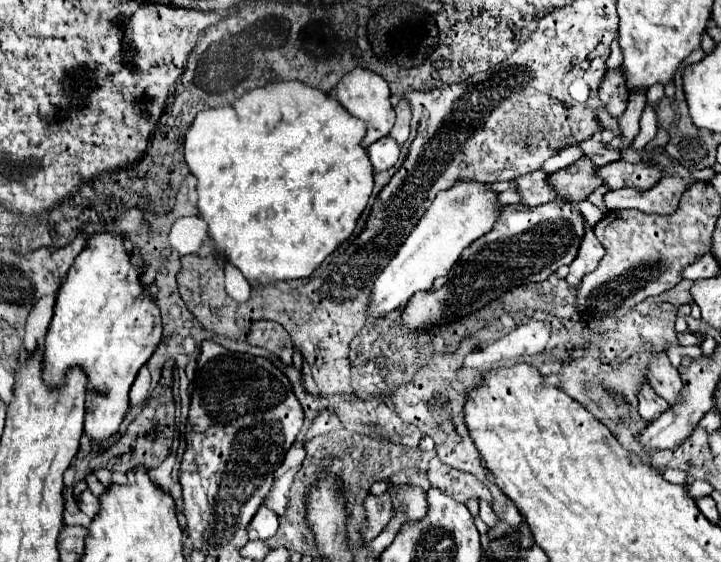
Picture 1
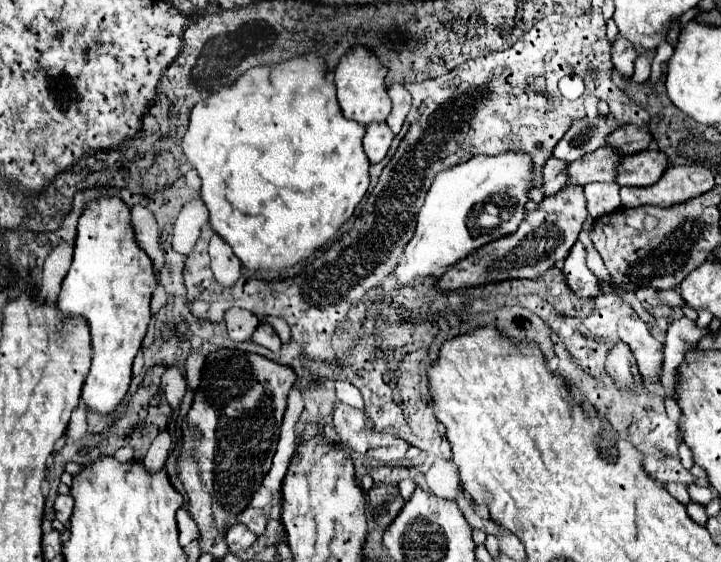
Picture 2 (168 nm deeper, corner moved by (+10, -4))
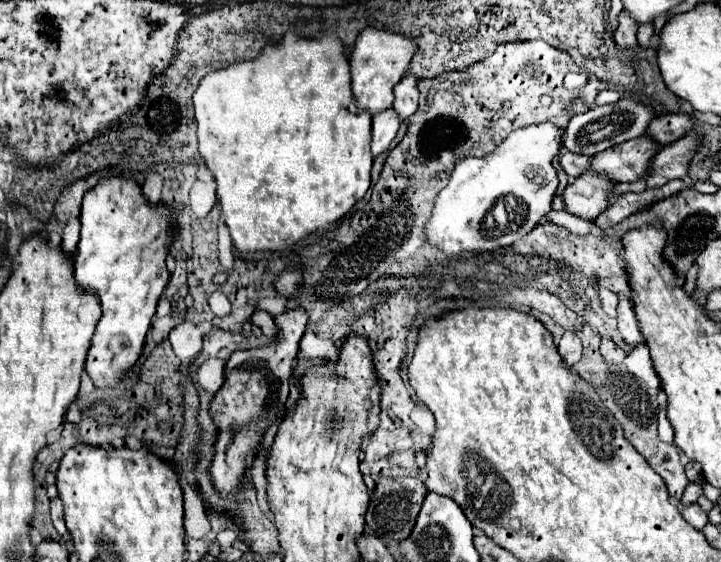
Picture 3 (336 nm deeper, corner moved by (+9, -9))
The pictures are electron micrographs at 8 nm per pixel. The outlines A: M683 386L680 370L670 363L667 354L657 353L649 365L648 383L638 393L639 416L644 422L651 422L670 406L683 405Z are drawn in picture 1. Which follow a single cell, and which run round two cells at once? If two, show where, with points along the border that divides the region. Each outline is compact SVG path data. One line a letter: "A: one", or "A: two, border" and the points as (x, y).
A: two, border (648, 382), (655, 392), (670, 405)

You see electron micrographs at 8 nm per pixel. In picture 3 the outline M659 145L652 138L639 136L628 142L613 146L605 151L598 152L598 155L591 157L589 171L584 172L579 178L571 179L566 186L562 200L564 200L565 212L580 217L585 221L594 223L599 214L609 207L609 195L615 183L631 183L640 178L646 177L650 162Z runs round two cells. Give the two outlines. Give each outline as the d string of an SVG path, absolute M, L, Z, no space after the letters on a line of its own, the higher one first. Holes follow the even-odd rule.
M639 136L591 157L589 171L606 176L614 183L631 183L646 177L659 145L652 138Z
M587 171L579 178L571 179L562 200L565 212L594 223L599 214L609 207L609 195L614 182L604 175Z

